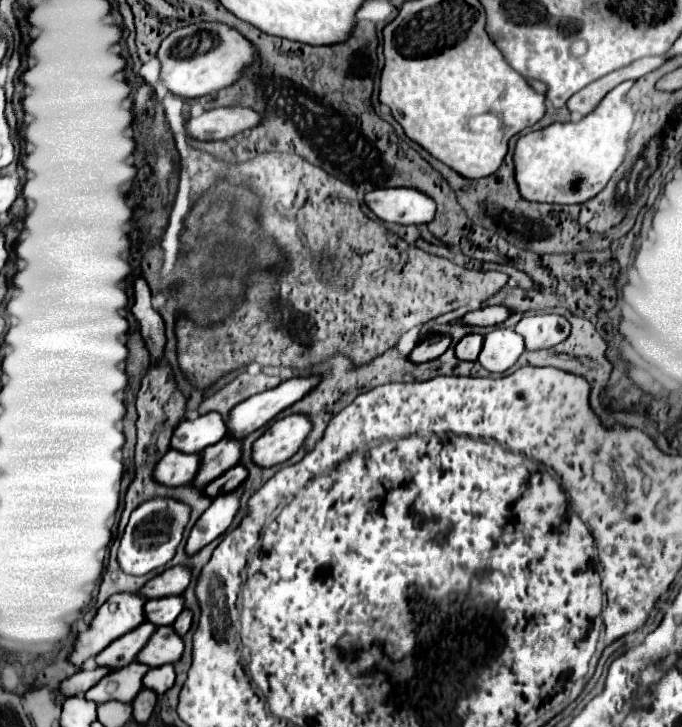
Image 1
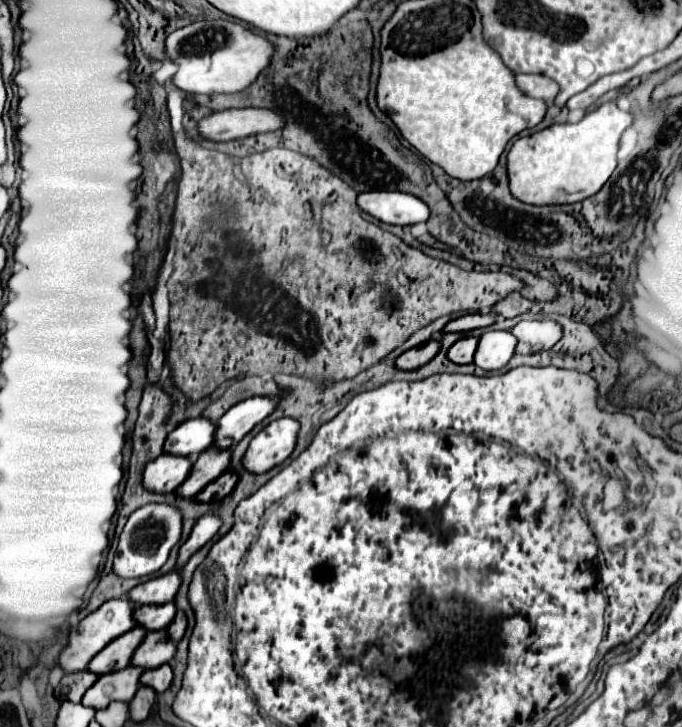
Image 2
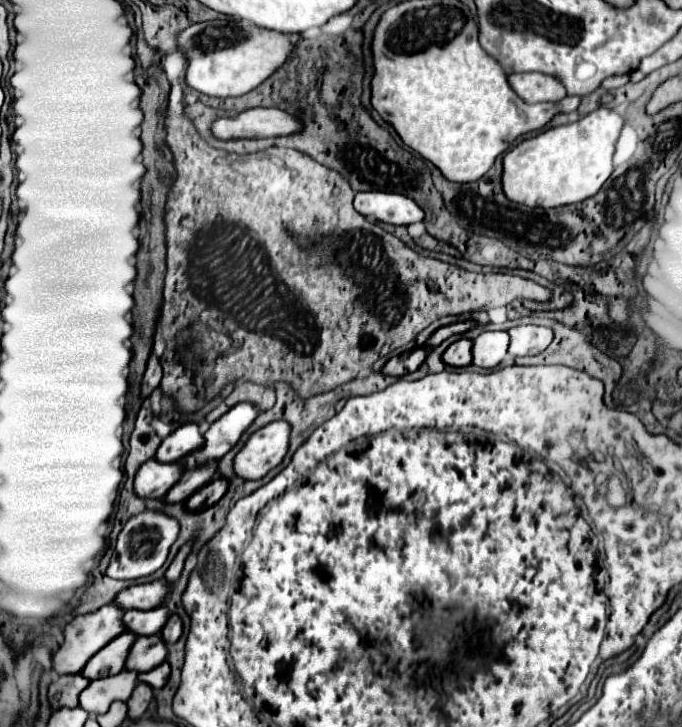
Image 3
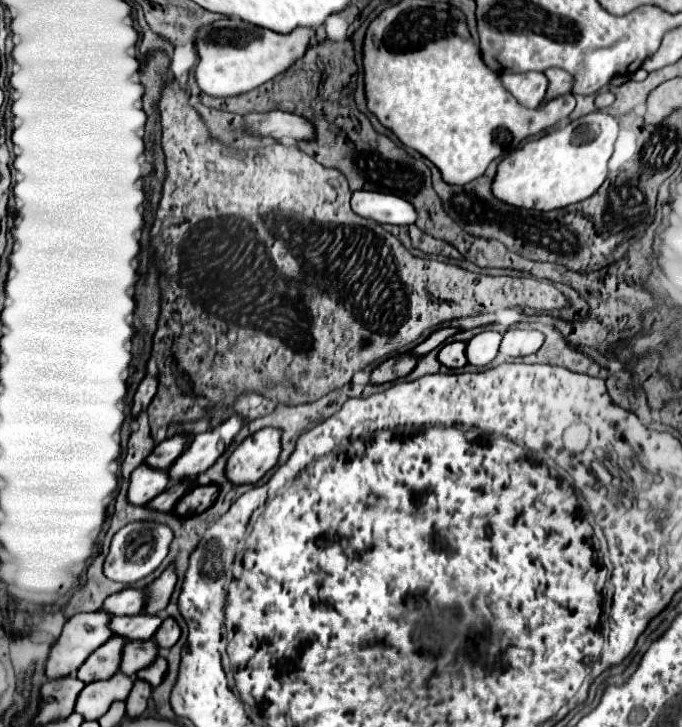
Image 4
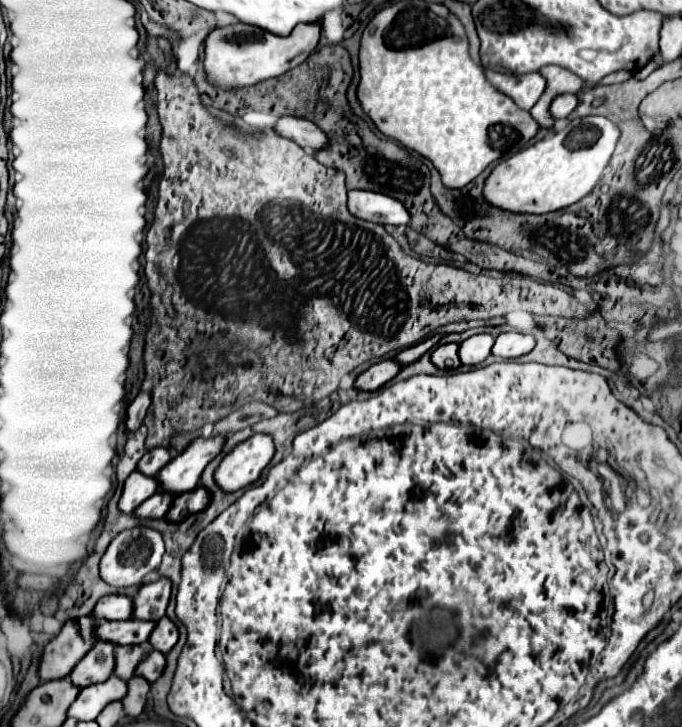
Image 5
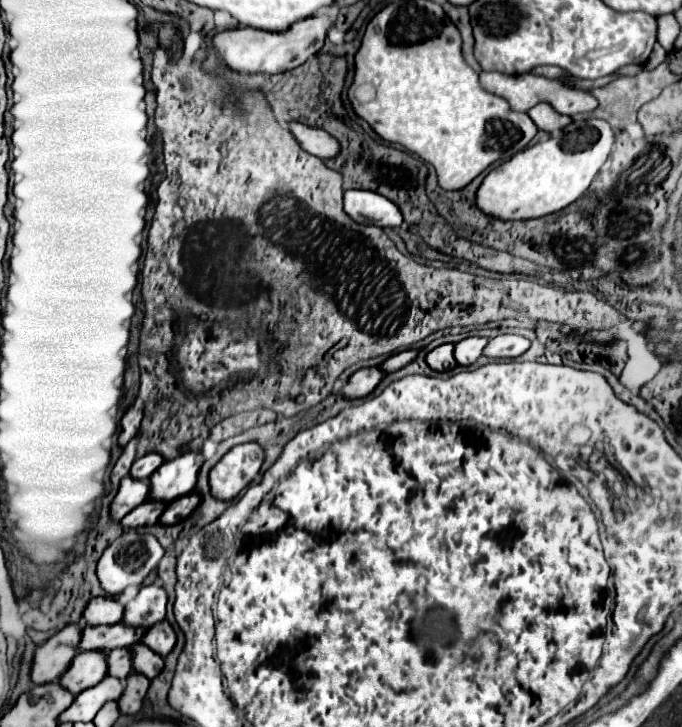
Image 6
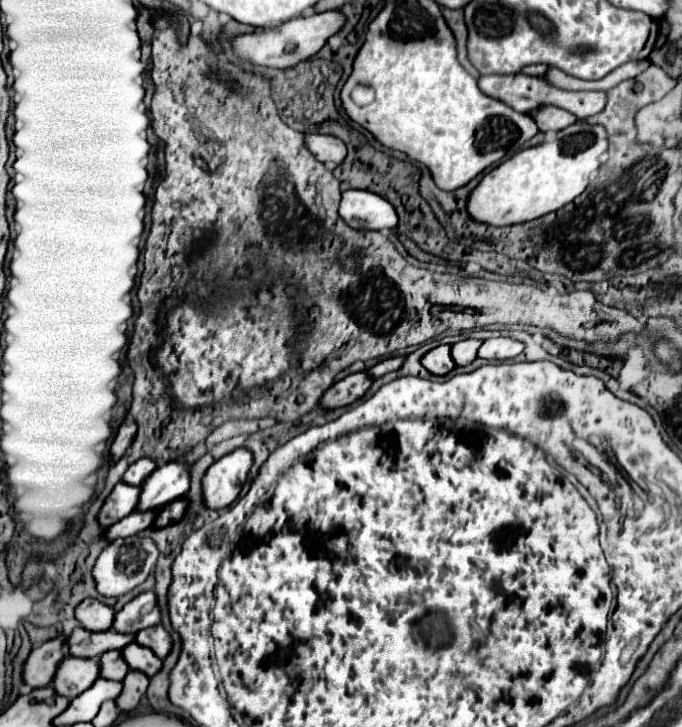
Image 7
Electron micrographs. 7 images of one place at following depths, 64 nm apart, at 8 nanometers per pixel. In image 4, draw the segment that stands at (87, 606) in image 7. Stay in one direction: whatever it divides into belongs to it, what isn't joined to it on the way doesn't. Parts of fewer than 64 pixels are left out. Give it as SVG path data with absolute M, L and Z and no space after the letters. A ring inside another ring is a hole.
M126 588L122 592L108 596L106 602L104 602L104 608L108 608L108 612L112 612L112 616L132 614L132 612L142 612L146 608L146 602L148 602L146 590Z

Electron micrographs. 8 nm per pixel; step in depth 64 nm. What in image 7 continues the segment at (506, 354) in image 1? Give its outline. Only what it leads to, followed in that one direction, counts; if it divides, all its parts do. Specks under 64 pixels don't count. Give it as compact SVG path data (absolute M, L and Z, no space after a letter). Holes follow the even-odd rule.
M466 338L462 342L456 342L452 346L452 358L454 358L454 362L458 366L468 366L476 358L480 346L482 346L482 340L478 340L478 338Z

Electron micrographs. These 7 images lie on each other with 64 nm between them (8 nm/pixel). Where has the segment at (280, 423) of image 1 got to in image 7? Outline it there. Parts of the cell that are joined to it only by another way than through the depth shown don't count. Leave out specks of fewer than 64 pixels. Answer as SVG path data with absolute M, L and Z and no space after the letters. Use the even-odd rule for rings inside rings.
M236 448L234 452L214 462L202 480L206 504L210 508L230 506L238 498L244 482L248 480L252 464L254 454L248 448Z

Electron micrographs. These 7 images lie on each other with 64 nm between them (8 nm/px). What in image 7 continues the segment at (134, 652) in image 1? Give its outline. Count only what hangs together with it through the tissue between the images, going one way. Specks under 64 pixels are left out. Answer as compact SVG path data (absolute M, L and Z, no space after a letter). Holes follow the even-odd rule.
M68 656L68 660L60 664L60 672L56 674L56 680L52 682L52 686L56 688L56 692L72 700L84 690L88 690L98 678L100 678L98 658Z

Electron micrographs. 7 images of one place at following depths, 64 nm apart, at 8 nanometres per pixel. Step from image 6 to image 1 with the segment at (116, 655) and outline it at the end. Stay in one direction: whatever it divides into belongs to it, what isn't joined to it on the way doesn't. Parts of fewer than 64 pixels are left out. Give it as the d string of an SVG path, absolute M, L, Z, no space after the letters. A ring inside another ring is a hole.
M160 626L156 630L156 636L148 640L148 644L144 646L144 652L140 652L136 660L144 662L150 668L158 668L164 664L178 662L182 652L184 652L184 642L174 630L174 626Z

